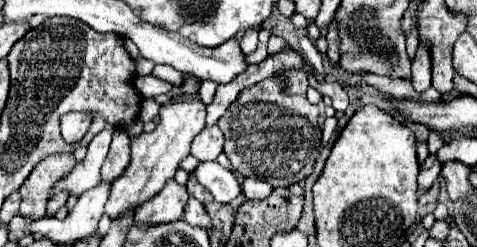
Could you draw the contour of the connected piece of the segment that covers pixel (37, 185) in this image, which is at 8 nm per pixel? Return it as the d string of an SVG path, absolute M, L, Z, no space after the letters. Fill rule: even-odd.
M49 155L47 159L43 159L43 163L35 167L35 173L31 173L19 189L23 197L19 213L31 221L43 219L47 215L47 201L51 189L57 181L61 181L73 171L75 163L77 161L73 155Z

